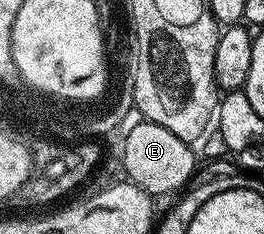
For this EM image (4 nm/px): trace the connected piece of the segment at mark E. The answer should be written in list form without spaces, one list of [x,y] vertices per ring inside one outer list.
[[[146,119],[123,134],[121,160],[130,184],[145,190],[155,199],[159,199],[162,193],[178,194],[188,184],[186,181],[195,173],[195,153],[191,150],[194,148],[188,142],[177,139],[173,131]]]

